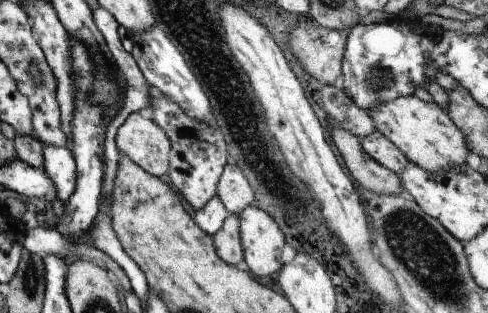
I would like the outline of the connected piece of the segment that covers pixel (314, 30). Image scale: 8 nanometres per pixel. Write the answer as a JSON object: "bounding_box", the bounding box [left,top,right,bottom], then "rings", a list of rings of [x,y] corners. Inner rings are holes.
{"bounding_box":[288,20,351,85],"rings":[[[309,20],[305,24],[296,22],[295,29],[289,33],[288,55],[295,55],[297,61],[301,61],[303,69],[313,79],[317,79],[323,85],[335,85],[339,75],[343,74],[342,62],[346,49],[346,41],[351,27],[347,29],[328,29]]]}

